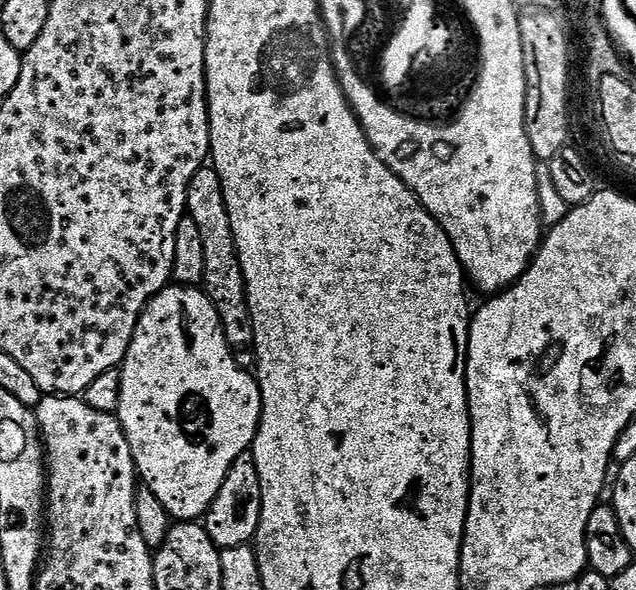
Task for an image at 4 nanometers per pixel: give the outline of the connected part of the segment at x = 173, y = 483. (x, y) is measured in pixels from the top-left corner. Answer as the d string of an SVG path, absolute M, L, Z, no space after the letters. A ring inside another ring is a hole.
M168 285L161 293L157 293L147 303L143 315L139 319L137 329L133 333L133 341L127 350L121 364L121 401L117 418L123 426L125 437L131 446L131 452L135 458L135 469L142 486L165 505L165 509L175 521L199 521L207 514L207 510L213 505L229 469L237 461L237 457L248 454L249 448L255 442L255 434L259 428L259 418L263 415L263 402L259 392L258 378L250 370L242 371L235 364L236 352L227 343L227 338L221 325L221 317L208 297L206 290L195 285Z

